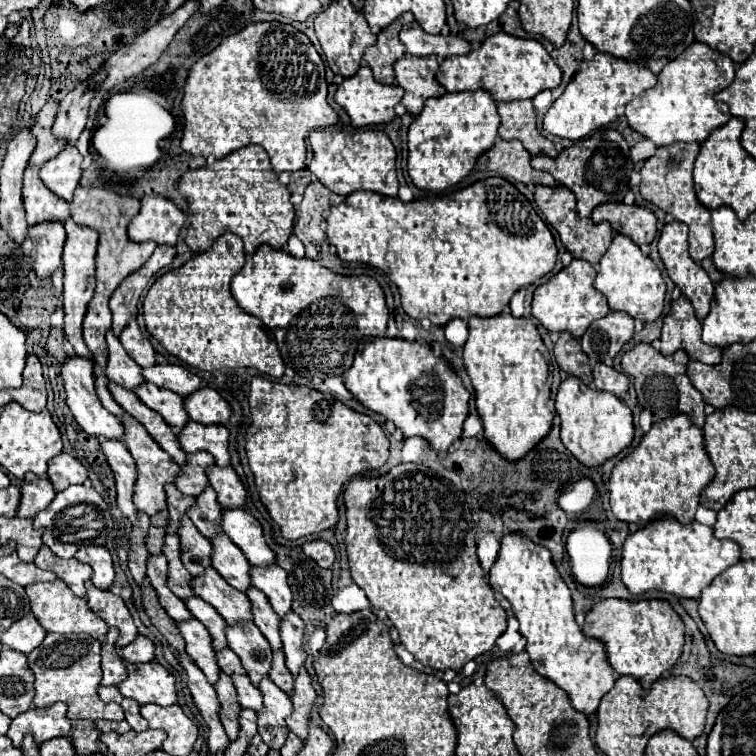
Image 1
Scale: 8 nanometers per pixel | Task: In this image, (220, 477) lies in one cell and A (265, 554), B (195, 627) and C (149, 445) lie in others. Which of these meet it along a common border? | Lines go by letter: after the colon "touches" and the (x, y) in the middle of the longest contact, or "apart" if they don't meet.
A: touches (235, 508)
B: apart
C: apart

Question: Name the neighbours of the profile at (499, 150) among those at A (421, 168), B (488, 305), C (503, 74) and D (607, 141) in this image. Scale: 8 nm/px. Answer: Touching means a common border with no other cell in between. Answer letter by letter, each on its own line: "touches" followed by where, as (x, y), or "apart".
A: touches (485, 150)
B: touches (507, 179)
C: apart
D: touches (542, 170)

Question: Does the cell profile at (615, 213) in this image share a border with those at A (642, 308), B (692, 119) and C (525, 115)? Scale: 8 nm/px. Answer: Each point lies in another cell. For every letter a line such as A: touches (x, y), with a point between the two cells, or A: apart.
A: touches (628, 236)
B: apart
C: apart

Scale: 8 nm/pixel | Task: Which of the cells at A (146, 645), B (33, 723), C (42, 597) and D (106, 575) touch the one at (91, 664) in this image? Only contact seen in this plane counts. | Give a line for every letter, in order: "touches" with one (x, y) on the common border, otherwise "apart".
A: apart
B: touches (54, 704)
C: touches (77, 633)
D: apart

